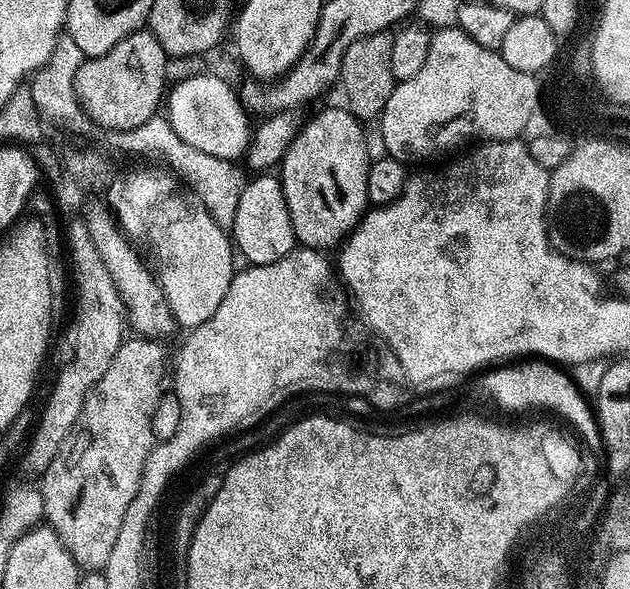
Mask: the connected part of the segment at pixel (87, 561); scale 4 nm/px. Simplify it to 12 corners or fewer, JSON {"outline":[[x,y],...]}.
{"outline":[[125,337],[38,489],[103,570],[154,445],[163,341]]}

